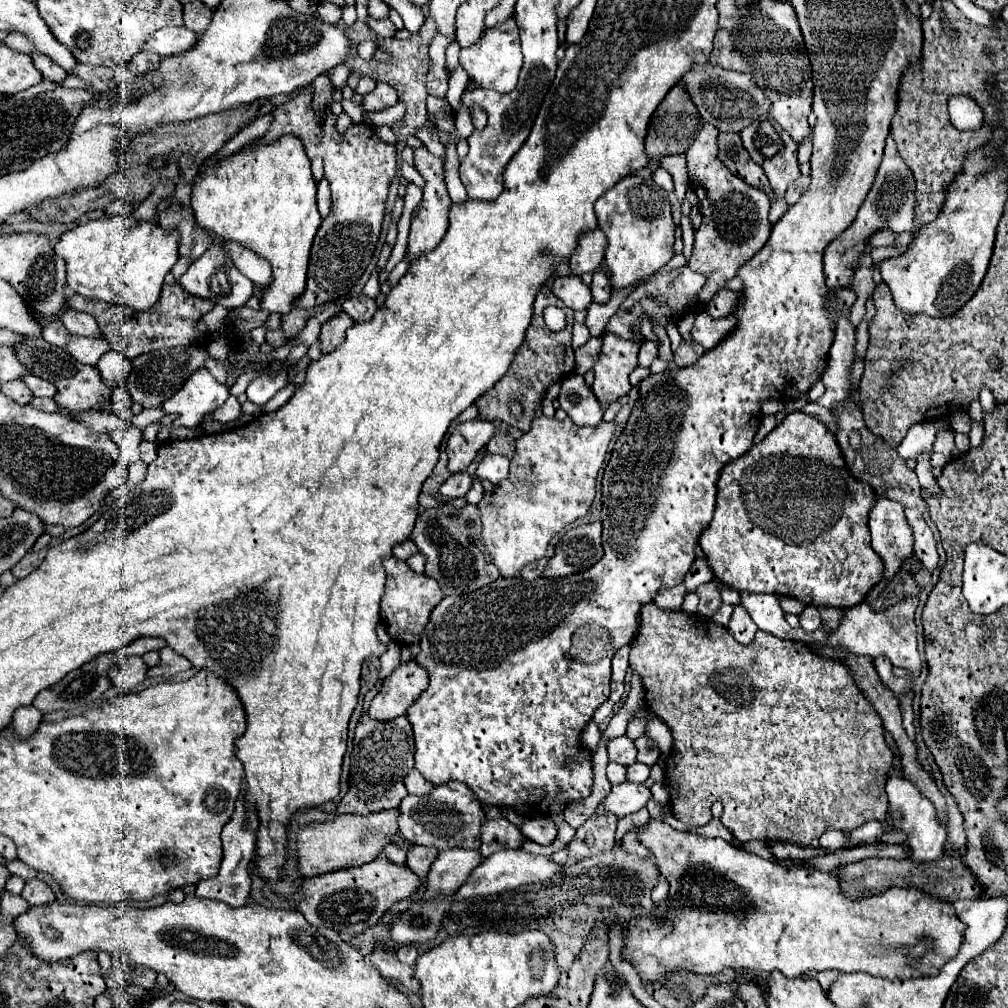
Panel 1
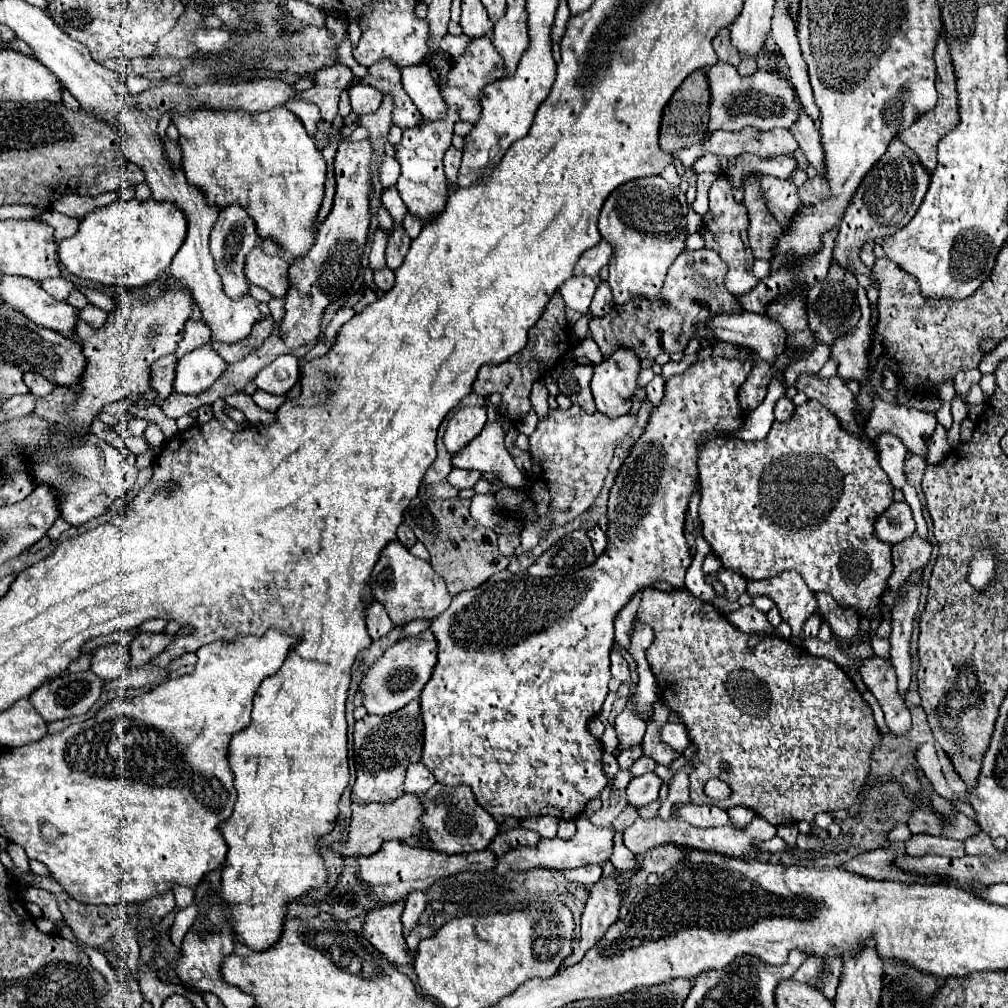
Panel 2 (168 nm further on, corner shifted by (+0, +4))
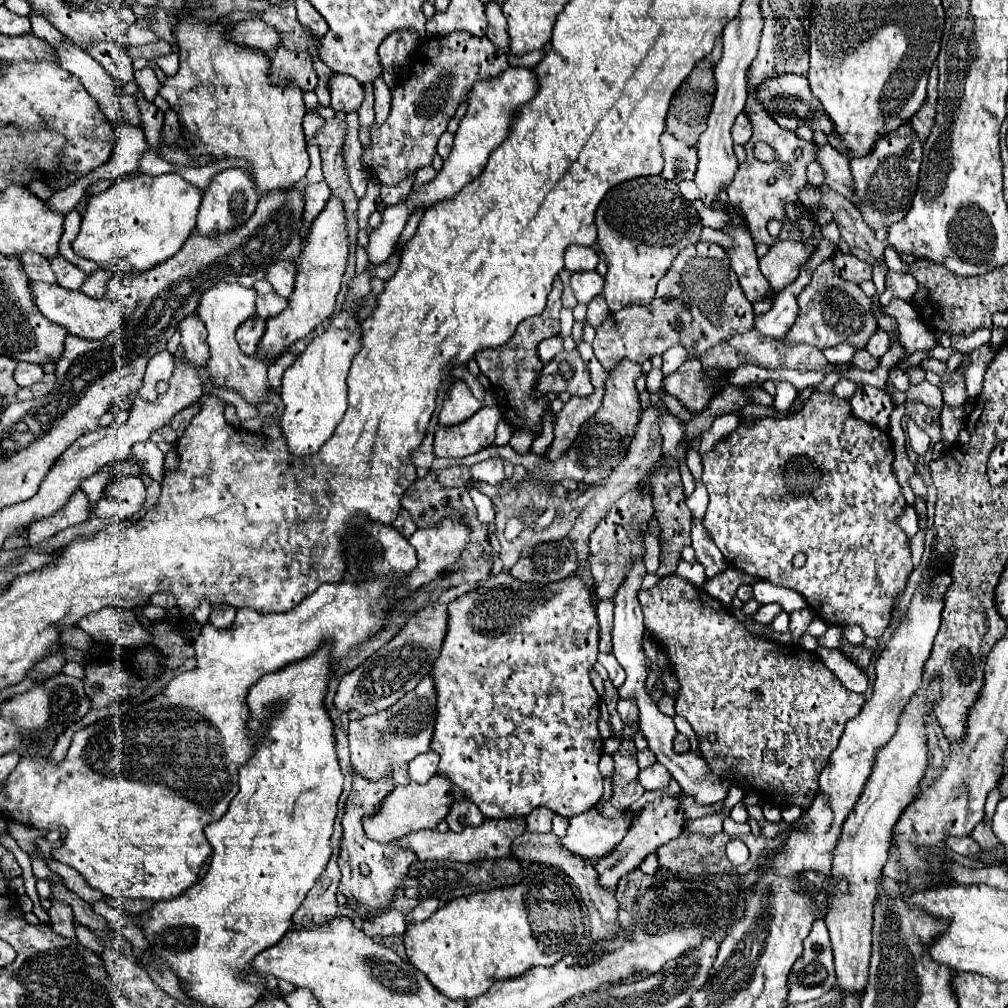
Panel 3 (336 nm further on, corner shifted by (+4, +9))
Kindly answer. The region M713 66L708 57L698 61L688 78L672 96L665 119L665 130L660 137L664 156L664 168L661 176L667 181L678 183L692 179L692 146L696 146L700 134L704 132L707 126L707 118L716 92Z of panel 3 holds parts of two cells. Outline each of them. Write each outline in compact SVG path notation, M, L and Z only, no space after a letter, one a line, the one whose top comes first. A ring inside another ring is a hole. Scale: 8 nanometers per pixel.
M708 57L698 61L688 78L676 89L672 96L665 119L666 132L690 147L696 146L700 134L704 132L707 126L707 118L714 102L716 82L713 66Z
M666 130L660 137L660 144L664 156L664 168L661 176L673 183L692 179L692 147L676 140Z

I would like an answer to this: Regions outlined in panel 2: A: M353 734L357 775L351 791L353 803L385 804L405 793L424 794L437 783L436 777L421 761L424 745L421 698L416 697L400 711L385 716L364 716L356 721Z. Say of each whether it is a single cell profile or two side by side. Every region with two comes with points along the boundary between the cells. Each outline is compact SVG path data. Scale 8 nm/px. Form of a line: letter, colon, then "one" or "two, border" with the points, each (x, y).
A: two, border (420, 761), (412, 762), (407, 766), (403, 782), (403, 790), (405, 792)

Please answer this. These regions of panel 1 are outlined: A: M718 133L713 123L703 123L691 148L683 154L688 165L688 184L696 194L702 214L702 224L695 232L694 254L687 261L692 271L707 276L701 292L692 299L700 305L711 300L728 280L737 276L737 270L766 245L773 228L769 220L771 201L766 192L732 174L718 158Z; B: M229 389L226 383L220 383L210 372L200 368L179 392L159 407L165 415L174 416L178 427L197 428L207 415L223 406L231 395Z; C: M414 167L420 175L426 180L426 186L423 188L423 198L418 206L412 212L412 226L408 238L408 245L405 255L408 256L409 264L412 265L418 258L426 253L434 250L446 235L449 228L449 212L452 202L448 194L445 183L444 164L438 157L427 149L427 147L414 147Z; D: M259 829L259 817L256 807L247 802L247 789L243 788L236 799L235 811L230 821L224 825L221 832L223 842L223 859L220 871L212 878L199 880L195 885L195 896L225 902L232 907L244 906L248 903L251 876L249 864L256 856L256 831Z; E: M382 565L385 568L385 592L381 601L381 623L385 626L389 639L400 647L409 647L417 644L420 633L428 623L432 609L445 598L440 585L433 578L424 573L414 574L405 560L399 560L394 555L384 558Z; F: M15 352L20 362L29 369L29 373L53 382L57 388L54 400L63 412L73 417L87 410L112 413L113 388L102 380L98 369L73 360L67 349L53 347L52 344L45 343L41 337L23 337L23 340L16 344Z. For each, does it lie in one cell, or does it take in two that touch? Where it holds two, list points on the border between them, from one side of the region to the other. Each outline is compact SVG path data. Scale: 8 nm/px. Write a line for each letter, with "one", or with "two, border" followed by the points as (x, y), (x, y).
A: one
B: one
C: one
D: one
E: one
F: one

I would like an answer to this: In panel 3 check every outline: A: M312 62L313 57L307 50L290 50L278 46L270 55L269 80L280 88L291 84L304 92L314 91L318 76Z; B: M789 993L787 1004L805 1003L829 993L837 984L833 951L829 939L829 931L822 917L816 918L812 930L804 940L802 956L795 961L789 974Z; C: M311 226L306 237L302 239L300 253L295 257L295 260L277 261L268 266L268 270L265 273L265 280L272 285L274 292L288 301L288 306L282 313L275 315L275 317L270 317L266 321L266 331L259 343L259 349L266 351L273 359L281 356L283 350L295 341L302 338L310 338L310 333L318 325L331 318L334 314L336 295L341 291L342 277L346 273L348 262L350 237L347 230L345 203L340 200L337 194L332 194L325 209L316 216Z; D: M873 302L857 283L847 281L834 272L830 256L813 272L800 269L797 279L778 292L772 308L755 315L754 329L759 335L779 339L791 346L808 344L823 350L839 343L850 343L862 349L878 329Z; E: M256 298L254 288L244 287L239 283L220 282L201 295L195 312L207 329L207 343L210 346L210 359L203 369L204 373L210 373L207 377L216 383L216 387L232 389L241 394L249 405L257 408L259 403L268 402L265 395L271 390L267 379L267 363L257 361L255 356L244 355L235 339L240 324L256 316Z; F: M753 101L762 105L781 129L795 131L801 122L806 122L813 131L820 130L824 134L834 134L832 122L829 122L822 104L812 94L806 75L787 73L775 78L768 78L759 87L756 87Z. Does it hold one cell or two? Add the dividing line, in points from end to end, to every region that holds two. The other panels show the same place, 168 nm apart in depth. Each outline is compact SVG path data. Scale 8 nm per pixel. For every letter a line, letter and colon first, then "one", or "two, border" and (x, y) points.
A: one
B: one
C: two, border (295, 260), (295, 277), (292, 291), (287, 299)
D: two, border (812, 272), (809, 281), (796, 297), (798, 310), (795, 321), (782, 336), (781, 340)
E: one
F: one

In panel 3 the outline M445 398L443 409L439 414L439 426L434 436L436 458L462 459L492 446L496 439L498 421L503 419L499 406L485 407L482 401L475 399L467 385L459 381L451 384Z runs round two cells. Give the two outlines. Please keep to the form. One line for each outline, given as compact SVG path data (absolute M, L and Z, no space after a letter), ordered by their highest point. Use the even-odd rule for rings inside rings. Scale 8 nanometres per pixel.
M456 381L451 384L445 398L443 409L439 414L439 426L442 427L460 425L485 407L482 401L475 399L464 382Z
M486 406L460 425L438 426L434 436L436 458L462 459L492 446L501 419L503 416L499 406Z

